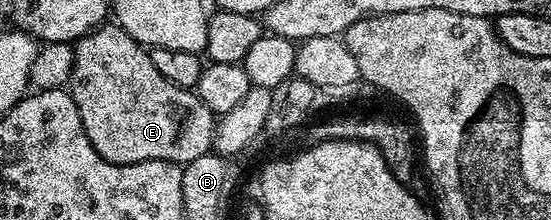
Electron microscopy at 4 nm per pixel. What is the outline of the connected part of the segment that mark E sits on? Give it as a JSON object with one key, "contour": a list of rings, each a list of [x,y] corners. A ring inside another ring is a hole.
{"contour":[[[104,23],[80,37],[73,45],[75,58],[69,82],[73,103],[77,103],[77,115],[81,115],[81,127],[89,135],[89,143],[109,163],[128,165],[142,161],[172,161],[177,166],[187,165],[193,159],[212,152],[215,144],[216,114],[201,103],[190,89],[169,83],[157,67],[153,67],[150,52],[132,39],[124,29],[114,23]]]}

